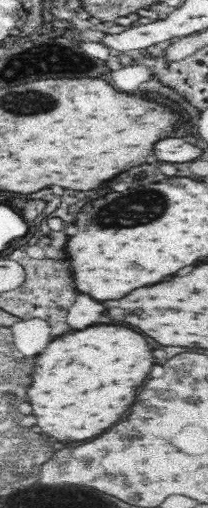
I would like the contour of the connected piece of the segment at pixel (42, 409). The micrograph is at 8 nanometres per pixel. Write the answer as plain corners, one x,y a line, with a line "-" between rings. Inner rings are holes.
99,324
53,340
49,348
45,348
45,352
37,356
31,376
33,382
27,390
29,402
33,406
33,414
37,416
37,426
47,436
53,436
59,442
87,440
99,436
103,430
111,428
111,424
115,424
135,402
137,390
143,386
143,380
147,378
151,364
153,364
153,356
147,346
147,340
125,326

